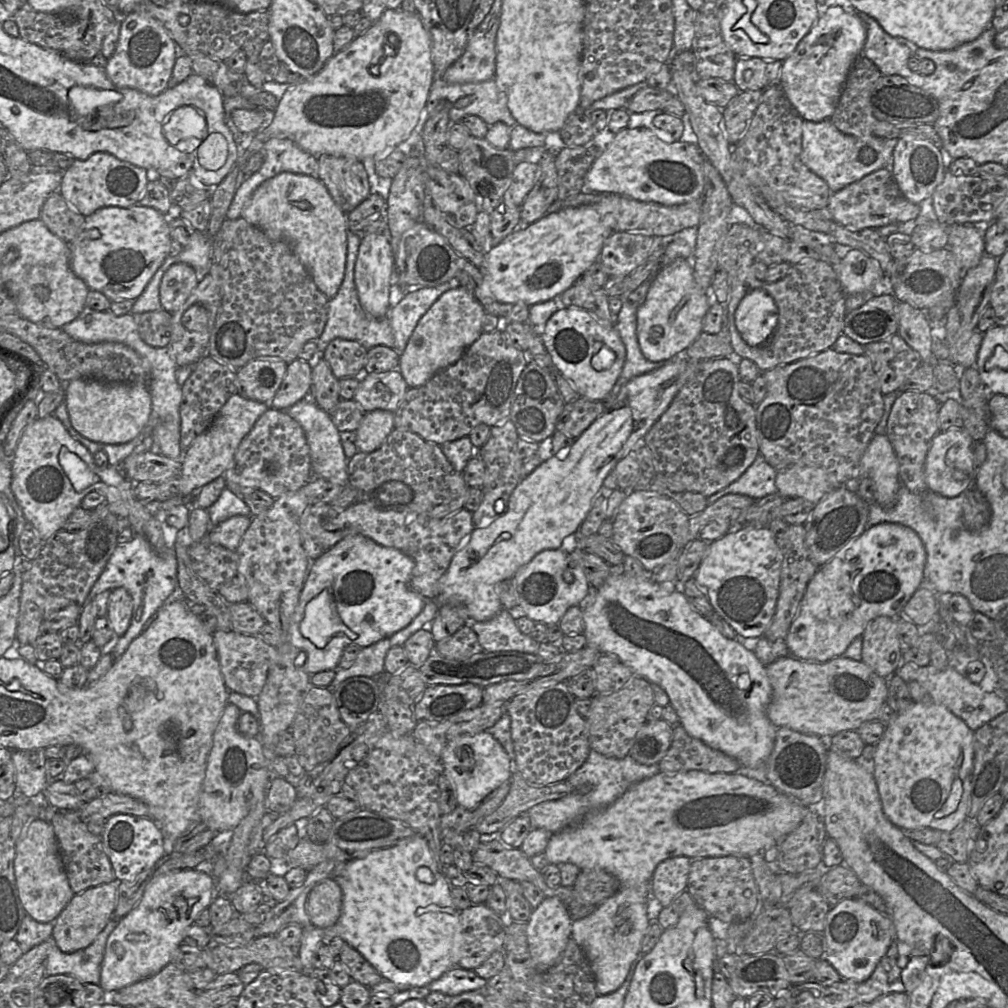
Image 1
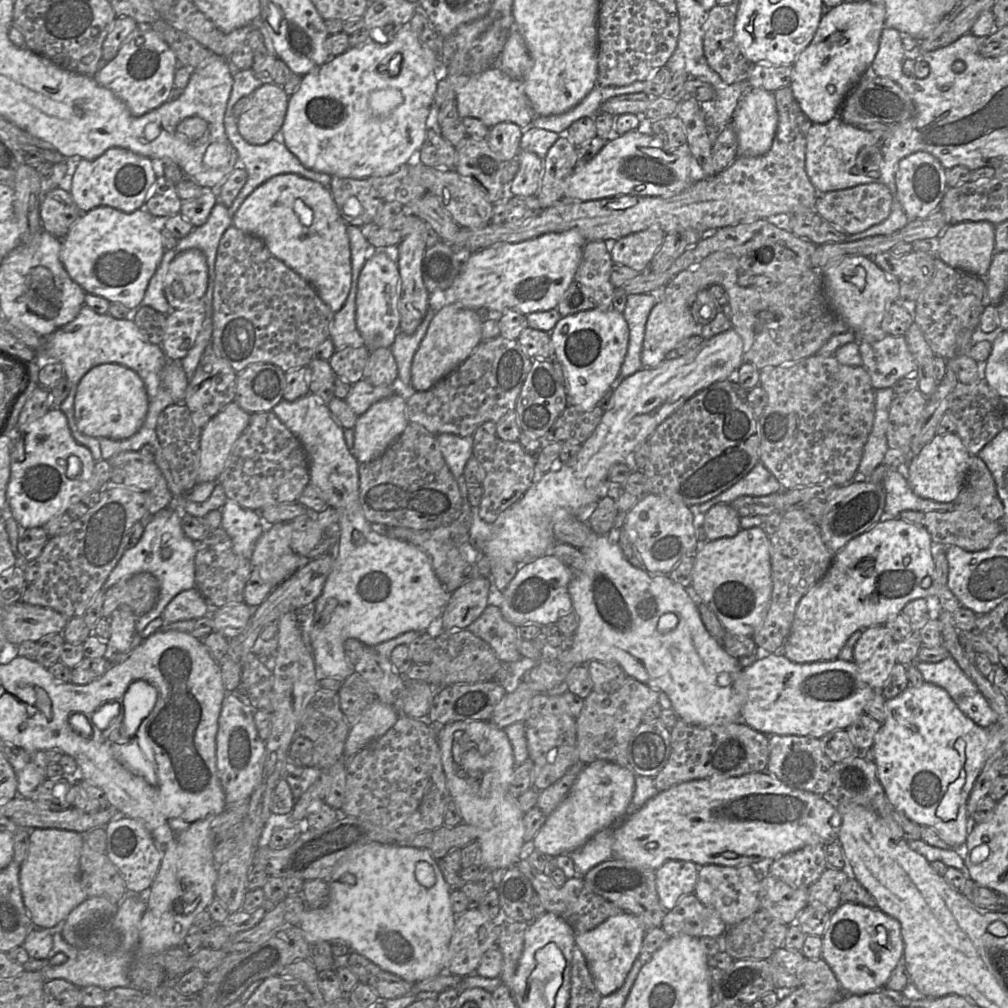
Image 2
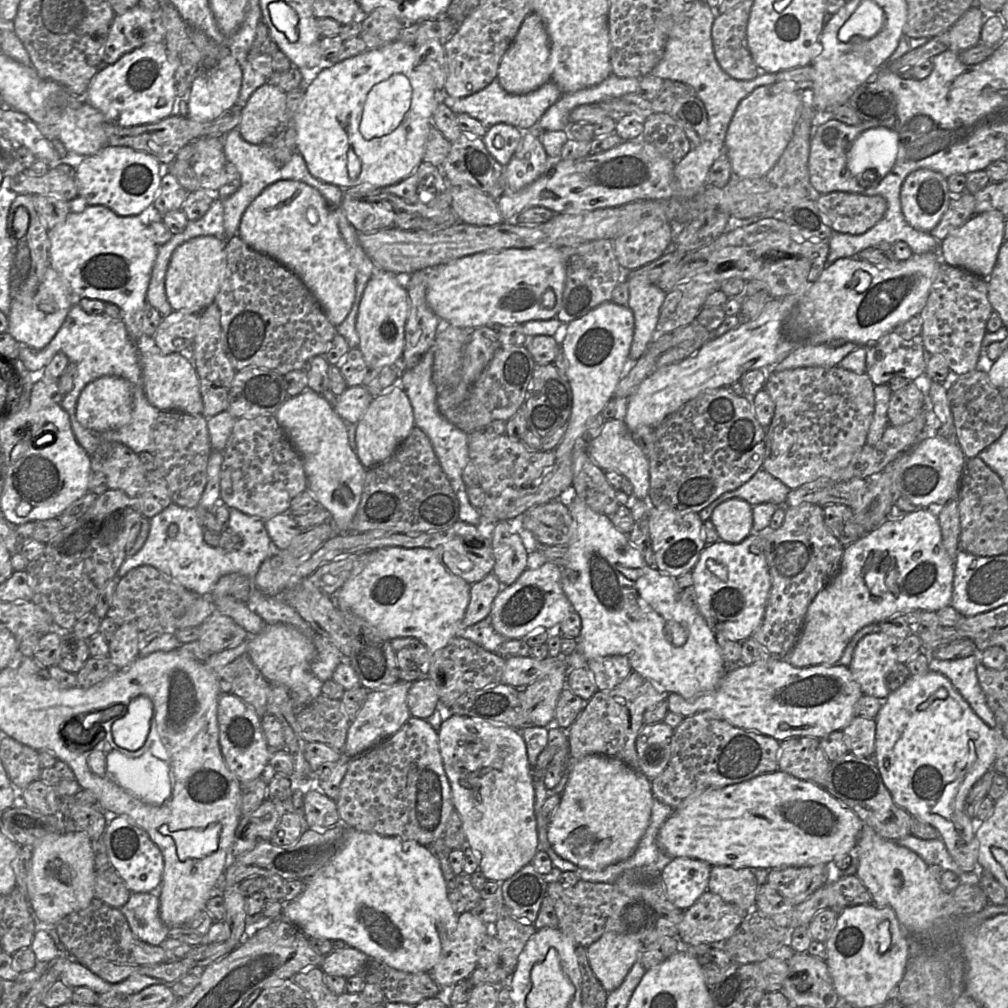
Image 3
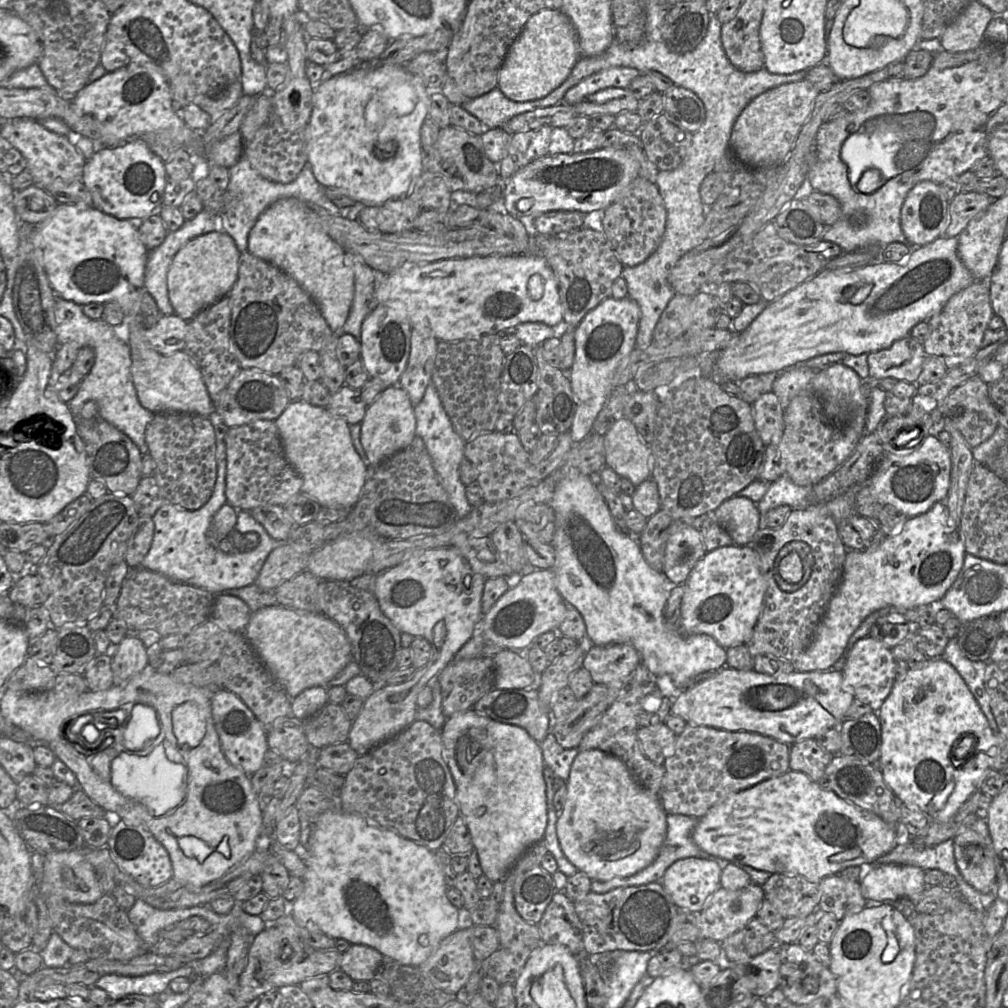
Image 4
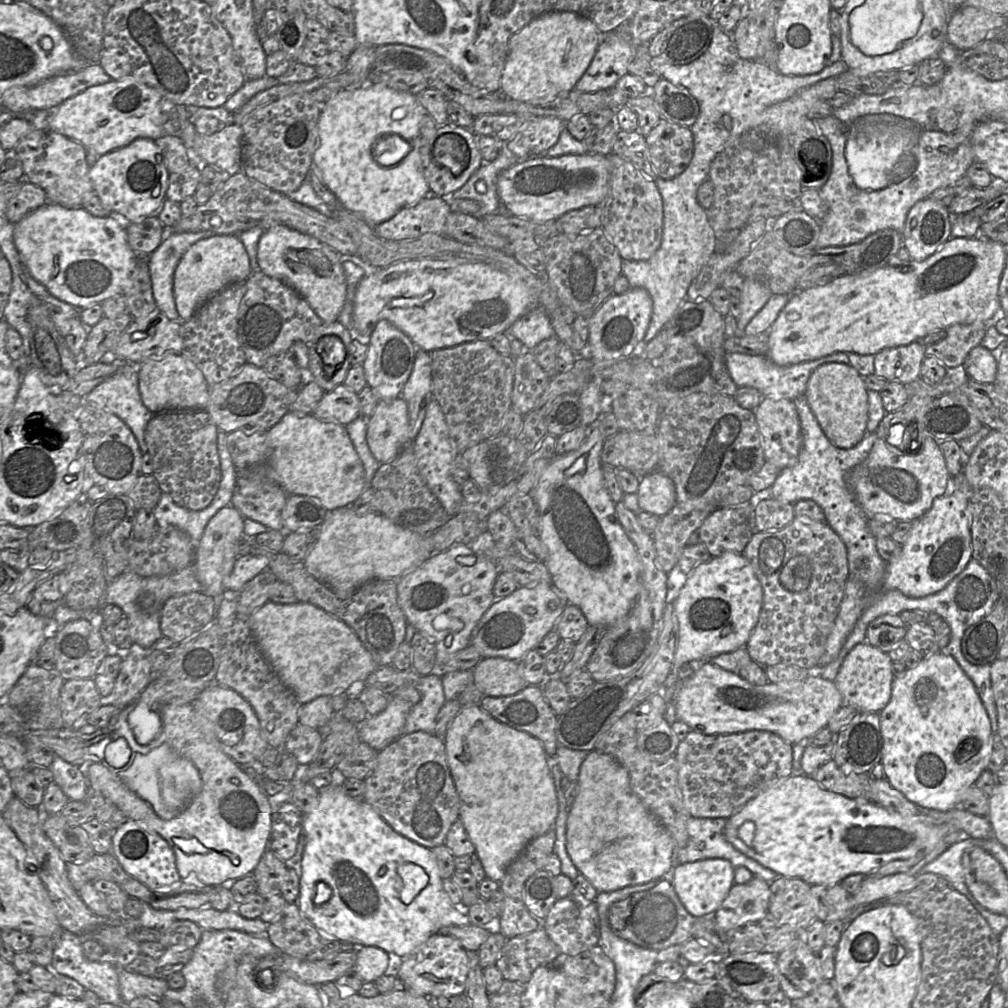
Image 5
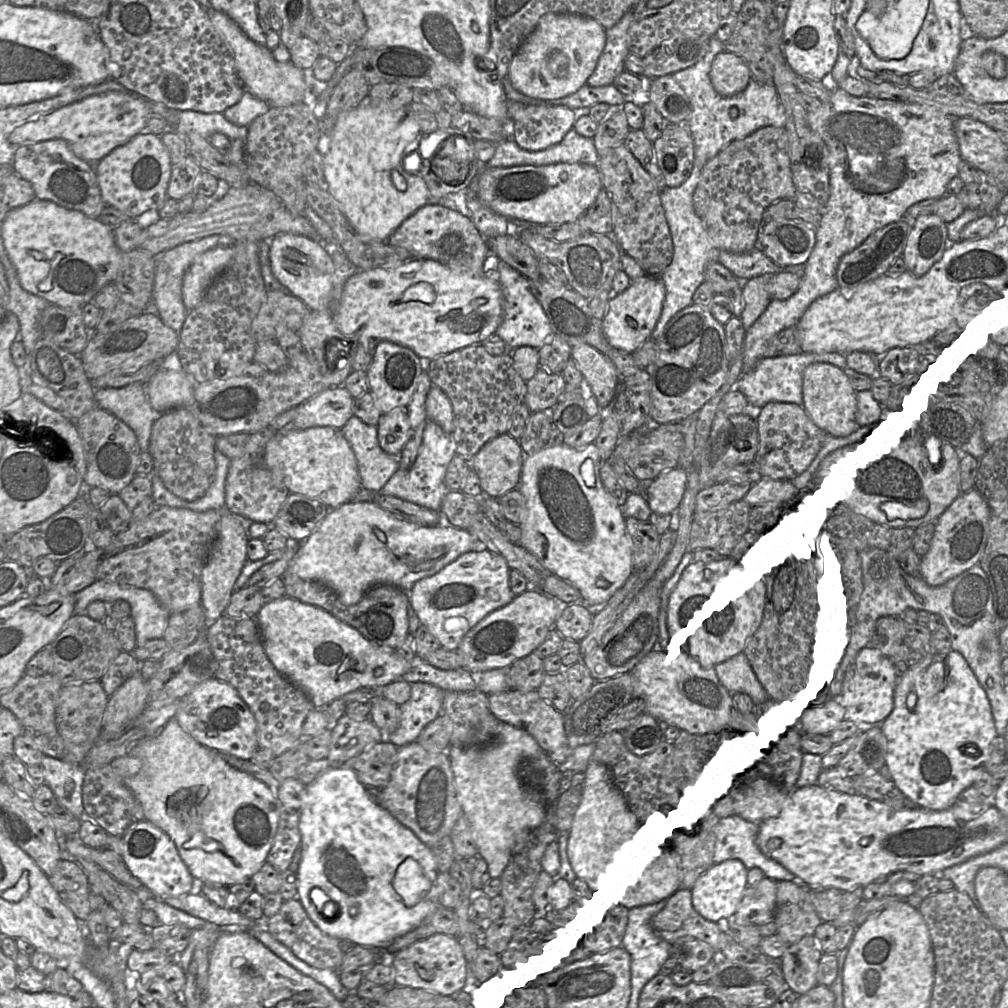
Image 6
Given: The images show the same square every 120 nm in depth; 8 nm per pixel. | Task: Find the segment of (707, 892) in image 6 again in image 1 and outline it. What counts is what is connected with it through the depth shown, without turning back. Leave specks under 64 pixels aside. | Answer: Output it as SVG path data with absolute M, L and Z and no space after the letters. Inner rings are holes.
M685 856L668 858L655 868L651 879L651 892L663 907L669 906L682 892L686 891L691 859Z

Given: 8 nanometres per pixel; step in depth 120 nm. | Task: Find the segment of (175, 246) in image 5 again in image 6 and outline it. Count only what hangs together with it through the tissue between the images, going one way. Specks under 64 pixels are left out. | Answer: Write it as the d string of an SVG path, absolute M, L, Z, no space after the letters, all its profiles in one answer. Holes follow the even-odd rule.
M210 235L195 241L180 244L154 256L155 275L153 285L154 311L165 325L179 334L188 315L182 300L183 276L194 259L205 251L217 246L231 246L235 241L223 235Z

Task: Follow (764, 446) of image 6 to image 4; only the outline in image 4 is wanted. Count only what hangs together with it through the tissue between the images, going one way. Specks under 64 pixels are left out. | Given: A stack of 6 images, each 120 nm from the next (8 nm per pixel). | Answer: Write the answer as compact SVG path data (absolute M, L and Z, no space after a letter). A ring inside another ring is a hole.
M772 391L764 392L753 404L756 429L765 446L777 445L784 433L784 409Z

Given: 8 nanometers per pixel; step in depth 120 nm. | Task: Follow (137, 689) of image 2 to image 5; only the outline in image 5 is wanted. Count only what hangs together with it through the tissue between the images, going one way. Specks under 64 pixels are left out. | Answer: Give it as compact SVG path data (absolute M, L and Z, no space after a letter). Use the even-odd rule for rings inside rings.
M139 701L135 702L135 707L128 716L128 723L140 745L149 744L162 730L160 714Z

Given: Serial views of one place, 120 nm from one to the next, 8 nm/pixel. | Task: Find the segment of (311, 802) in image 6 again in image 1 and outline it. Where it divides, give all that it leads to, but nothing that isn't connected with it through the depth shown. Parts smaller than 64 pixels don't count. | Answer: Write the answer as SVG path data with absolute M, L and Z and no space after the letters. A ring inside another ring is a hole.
M418 833L400 840L393 846L386 847L380 850L374 850L364 858L354 859L347 862L343 873L341 873L336 879L340 885L343 894L343 904L340 918L331 927L319 928L315 926L305 927L301 942L298 947L298 957L303 965L304 971L311 971L313 967L313 956L317 949L324 944L325 941L331 940L334 937L343 939L350 946L355 948L380 974L381 976L393 982L400 991L415 988L424 987L433 981L439 979L443 974L452 969L458 967L459 950L460 950L460 910L455 906L451 897L451 887L447 882L447 879L440 872L438 864L433 856L431 849L429 848L427 840Z

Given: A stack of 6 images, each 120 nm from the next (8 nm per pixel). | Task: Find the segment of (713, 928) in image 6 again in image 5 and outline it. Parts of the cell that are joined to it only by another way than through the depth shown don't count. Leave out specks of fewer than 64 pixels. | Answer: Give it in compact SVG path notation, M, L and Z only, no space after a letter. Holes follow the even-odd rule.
M661 880L650 890L634 893L614 903L609 910L608 920L618 937L644 949L661 951L693 939L693 926L697 918L684 908L672 884Z

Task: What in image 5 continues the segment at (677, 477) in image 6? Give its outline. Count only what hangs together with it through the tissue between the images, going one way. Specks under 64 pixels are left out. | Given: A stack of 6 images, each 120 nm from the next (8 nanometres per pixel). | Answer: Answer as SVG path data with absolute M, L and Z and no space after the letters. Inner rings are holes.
M658 470L640 477L636 495L640 509L657 516L666 515L677 504L673 481Z

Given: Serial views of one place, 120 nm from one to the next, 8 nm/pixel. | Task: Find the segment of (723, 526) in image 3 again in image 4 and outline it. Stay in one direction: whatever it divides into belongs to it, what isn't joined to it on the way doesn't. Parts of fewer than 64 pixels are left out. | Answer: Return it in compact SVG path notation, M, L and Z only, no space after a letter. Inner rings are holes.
M733 496L723 501L713 516L732 538L734 545L748 545L760 528L757 503L746 497Z

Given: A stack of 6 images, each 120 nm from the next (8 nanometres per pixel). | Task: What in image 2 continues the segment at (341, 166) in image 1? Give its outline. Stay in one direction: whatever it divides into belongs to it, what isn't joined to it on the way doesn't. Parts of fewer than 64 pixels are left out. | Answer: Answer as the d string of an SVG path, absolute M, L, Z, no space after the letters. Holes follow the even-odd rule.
M331 176L328 189L343 220L348 225L360 228L373 223L379 207L385 201L368 179Z

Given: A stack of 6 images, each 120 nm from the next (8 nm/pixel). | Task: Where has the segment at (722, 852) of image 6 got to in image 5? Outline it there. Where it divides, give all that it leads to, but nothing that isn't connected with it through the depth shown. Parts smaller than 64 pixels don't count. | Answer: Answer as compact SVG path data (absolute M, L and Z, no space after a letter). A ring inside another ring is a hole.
M691 817L687 823L689 836L687 845L677 850L675 843L673 868L688 862L718 858L728 860L735 868L745 867L754 877L768 883L773 882L777 877L781 877L730 844L724 836L726 822L727 819L725 818Z

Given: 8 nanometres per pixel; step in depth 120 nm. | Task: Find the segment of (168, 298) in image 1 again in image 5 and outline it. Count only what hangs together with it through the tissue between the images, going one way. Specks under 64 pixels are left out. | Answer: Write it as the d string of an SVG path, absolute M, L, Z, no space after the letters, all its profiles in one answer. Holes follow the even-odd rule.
M215 234L195 242L174 272L173 294L180 321L188 320L213 295L233 283L244 282L251 273L249 257L237 235Z

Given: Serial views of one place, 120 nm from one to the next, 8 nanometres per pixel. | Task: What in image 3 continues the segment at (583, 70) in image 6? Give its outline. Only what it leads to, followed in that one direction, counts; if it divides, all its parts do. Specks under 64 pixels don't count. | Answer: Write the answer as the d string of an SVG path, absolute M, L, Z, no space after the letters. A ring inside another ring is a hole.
M531 13L522 22L513 42L503 55L498 68L497 79L502 88L513 95L530 93L551 81L550 39L543 19Z

